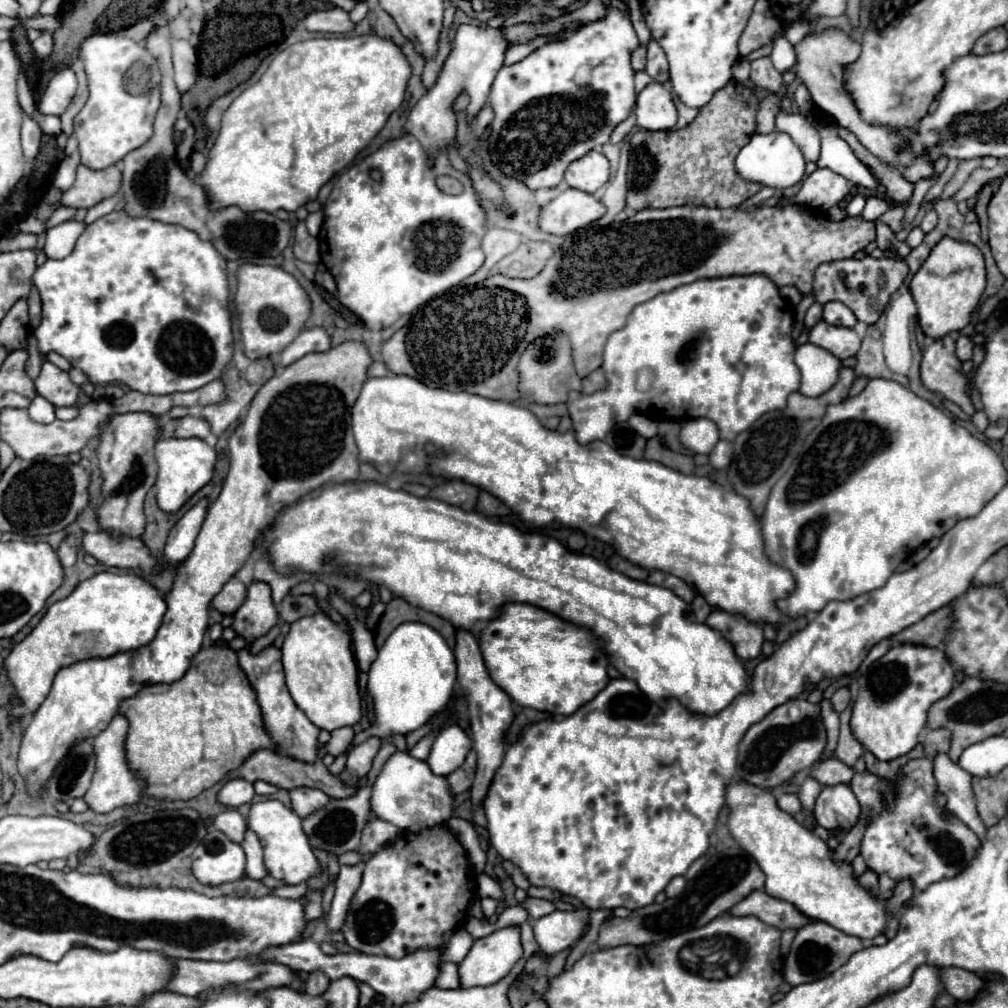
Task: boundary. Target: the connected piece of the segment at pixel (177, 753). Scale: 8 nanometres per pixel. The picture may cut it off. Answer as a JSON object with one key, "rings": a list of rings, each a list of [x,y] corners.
{"rings":[[[211,645],[201,649],[193,657],[193,663],[183,679],[169,685],[145,685],[133,697],[121,701],[117,713],[125,715],[129,721],[125,737],[127,765],[135,777],[147,783],[143,795],[153,795],[161,801],[193,799],[201,791],[221,781],[231,769],[237,769],[253,751],[273,747],[271,737],[261,723],[261,709],[257,705],[255,691],[247,683],[247,677],[237,663],[237,653],[227,645]]]}

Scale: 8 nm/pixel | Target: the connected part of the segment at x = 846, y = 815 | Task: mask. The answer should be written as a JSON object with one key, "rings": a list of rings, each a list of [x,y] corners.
{"rings":[[[849,785],[823,787],[813,807],[815,821],[825,829],[839,829],[847,833],[859,819],[861,807]]]}

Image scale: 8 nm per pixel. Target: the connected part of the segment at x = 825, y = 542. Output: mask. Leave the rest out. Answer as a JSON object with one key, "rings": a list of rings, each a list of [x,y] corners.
{"rings":[[[871,379],[859,395],[847,397],[839,405],[827,407],[827,413],[821,419],[821,423],[807,435],[799,461],[795,461],[795,465],[773,485],[769,493],[765,511],[761,515],[761,533],[765,541],[765,553],[773,563],[779,563],[781,567],[789,569],[795,577],[795,591],[787,595],[785,599],[777,601],[779,611],[787,617],[801,617],[811,611],[819,613],[833,599],[849,601],[863,593],[883,587],[887,579],[893,575],[895,567],[911,553],[911,545],[915,545],[917,549],[925,545],[927,541],[931,541],[933,537],[941,537],[943,533],[947,533],[947,529],[951,529],[951,525],[955,525],[957,521],[975,517],[979,509],[983,509],[983,505],[991,497],[995,497],[995,493],[1005,483],[1007,483],[1007,471],[999,455],[985,441],[979,441],[977,437],[973,437],[967,429],[957,425],[953,419],[949,419],[941,409],[933,407],[929,401],[915,395],[909,387],[903,387],[897,381],[889,381],[889,379]]]}

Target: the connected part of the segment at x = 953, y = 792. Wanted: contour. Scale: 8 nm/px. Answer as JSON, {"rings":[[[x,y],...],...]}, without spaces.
{"rings":[[[937,753],[933,757],[935,765],[935,779],[939,783],[939,791],[947,797],[947,811],[955,817],[959,817],[965,825],[969,825],[979,839],[985,837],[987,827],[979,819],[973,787],[971,787],[971,775],[961,769],[957,763],[953,763],[947,753]]]}

